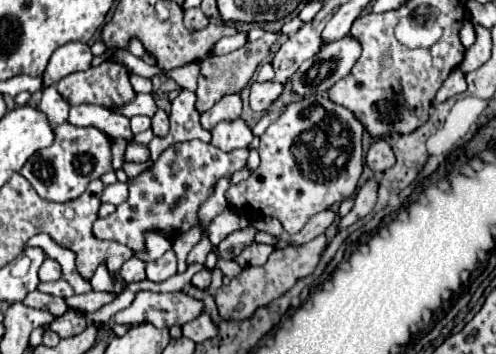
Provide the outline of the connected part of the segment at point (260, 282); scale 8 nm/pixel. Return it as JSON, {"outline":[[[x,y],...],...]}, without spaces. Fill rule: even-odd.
{"outline":[[[318,235],[316,239],[312,239],[306,245],[274,249],[270,259],[262,267],[242,269],[242,273],[238,277],[230,279],[230,283],[222,285],[214,295],[220,317],[228,319],[228,321],[234,321],[234,319],[242,321],[242,319],[250,319],[250,315],[254,315],[254,311],[258,307],[268,307],[274,299],[282,297],[286,291],[290,291],[298,279],[308,277],[316,269],[324,247],[326,247],[326,235]]]}

